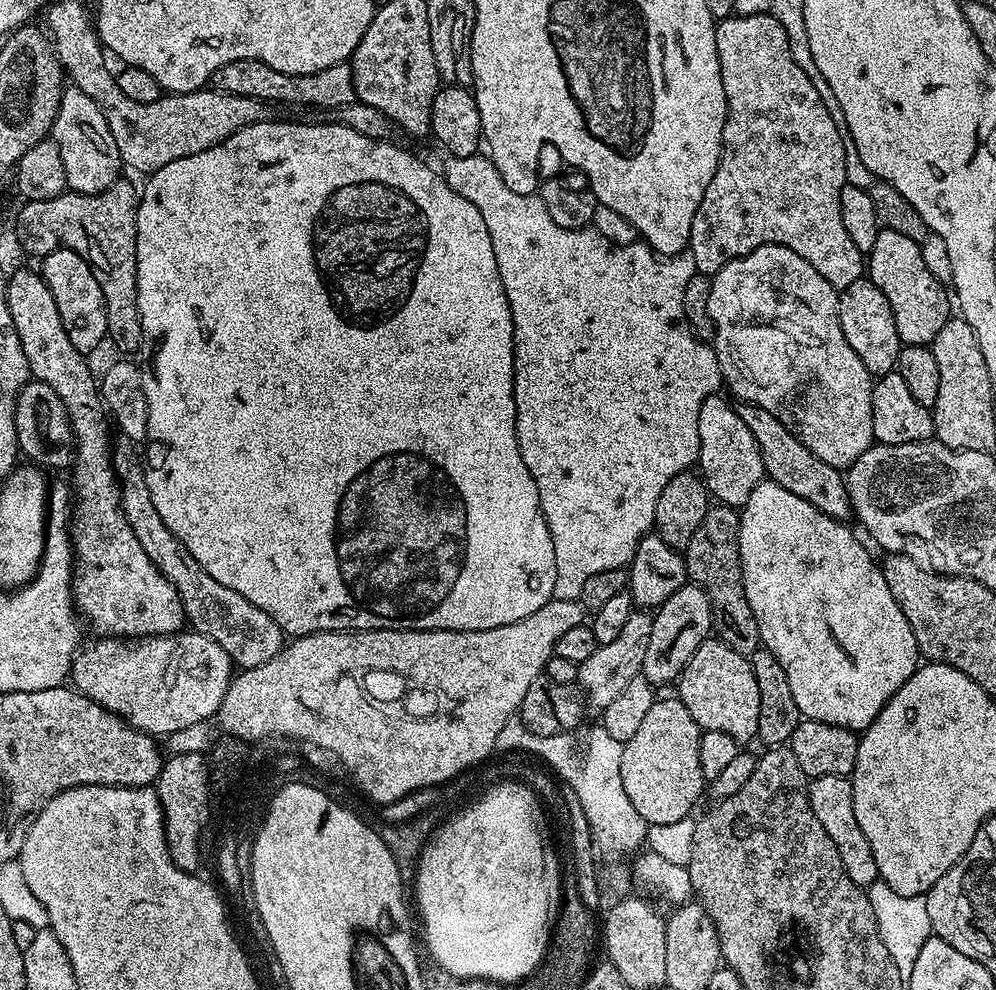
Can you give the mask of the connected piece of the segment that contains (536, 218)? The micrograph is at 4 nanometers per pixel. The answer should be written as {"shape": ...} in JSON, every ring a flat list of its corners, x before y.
{"shape":[[487,155,448,156,445,161,444,168,442,167,445,182,455,192,462,194,466,202,474,202,474,206,478,206,478,214,482,214,482,222,486,222,486,230,490,230,494,258,498,258,498,274,502,278,502,286,510,302,510,314,514,322,516,437,522,462,526,462,526,470,530,470,538,486,538,502,542,506,542,514,546,518,546,526,554,542,556,573,552,594,557,600,580,600,582,586,586,586,586,578,602,574,602,570,624,568,632,563,640,539,653,531,656,523,656,503,658,494,662,494,662,486,666,486,666,482,670,482,674,474,689,471,700,459,698,410,702,410,702,402,706,402,706,398,721,391,722,377,715,347,711,343,699,340,684,316,686,282,690,282,690,278,697,275,694,258,687,250,679,252,677,256,658,256,643,242,611,244,602,233,595,232,595,227,592,226,566,230,558,226,554,218,550,218,539,195,514,194,514,190,510,190,510,186,502,182,502,174,498,174,494,162,488,159]]}

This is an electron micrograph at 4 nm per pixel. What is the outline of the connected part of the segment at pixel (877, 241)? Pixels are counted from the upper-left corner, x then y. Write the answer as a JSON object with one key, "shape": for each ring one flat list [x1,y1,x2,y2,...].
{"shape":[[881,227,878,238,874,238,874,246,866,254,867,279,872,280,882,294,886,294,886,302,890,302,890,310,894,314,894,326,898,326,901,345,931,345,938,330,942,330,950,319,949,289,940,284,934,274,930,274,922,259,920,246,919,240,906,238,906,234,894,234,894,230]]}

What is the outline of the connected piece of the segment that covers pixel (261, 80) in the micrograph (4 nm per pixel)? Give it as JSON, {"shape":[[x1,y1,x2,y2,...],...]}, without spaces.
{"shape":[[235,60,217,70,214,84,219,91,235,96,249,96,275,104,297,104,300,108,329,108,335,110,347,104,357,103,354,74,351,63,326,66,314,74,282,74,274,66,266,66,261,60]]}

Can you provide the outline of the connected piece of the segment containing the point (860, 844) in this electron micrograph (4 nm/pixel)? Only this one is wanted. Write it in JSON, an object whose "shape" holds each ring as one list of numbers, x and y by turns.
{"shape":[[817,776,808,785,808,797,810,810,814,810,818,822,822,822,834,846,838,846,838,858,842,858,842,866,850,882,867,890,874,881,880,879,880,871,878,862,874,862,874,850,870,850,870,842,866,842,866,834,862,834,862,826,858,826,858,818,854,815,851,779,846,776]]}

